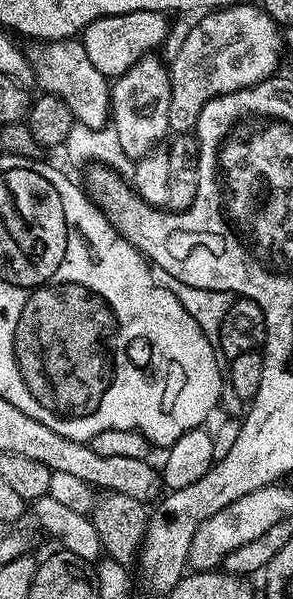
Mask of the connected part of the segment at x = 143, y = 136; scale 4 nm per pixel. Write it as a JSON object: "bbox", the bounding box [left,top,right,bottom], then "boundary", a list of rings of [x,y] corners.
{"bbox":[110,54,170,162],"boundary":[[[151,54],[137,60],[123,76],[113,81],[110,89],[110,120],[120,140],[123,157],[137,162],[159,147],[158,139],[170,132],[168,102],[170,101],[170,70]]]}

